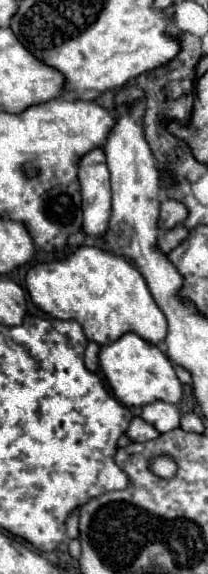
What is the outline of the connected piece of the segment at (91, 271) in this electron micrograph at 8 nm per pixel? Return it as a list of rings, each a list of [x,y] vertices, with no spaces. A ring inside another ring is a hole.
[[[78,247],[64,261],[34,265],[26,275],[26,289],[28,289],[34,305],[38,305],[44,313],[48,313],[56,319],[76,319],[84,327],[84,335],[88,337],[88,341],[94,341],[98,345],[108,343],[108,339],[116,341],[120,335],[124,335],[128,331],[140,335],[142,339],[148,339],[148,343],[156,343],[156,345],[160,345],[166,339],[166,331],[168,331],[166,317],[160,311],[160,307],[156,305],[140,271],[124,257],[102,251],[98,247]]]

